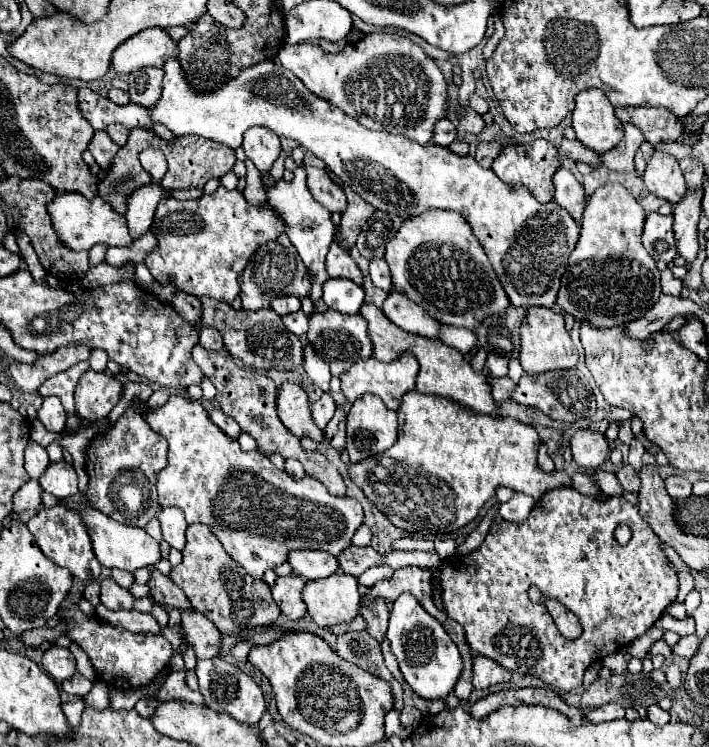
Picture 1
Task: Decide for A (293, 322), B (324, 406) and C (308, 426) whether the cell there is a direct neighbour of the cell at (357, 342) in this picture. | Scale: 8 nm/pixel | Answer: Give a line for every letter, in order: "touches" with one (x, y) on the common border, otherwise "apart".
A: touches (307, 328)
B: apart
C: apart

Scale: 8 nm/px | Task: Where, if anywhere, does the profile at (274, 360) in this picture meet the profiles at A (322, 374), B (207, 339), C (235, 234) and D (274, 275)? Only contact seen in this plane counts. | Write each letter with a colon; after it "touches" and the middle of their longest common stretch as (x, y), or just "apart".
A: touches (302, 352)
B: touches (217, 331)
C: touches (215, 299)
D: touches (256, 309)

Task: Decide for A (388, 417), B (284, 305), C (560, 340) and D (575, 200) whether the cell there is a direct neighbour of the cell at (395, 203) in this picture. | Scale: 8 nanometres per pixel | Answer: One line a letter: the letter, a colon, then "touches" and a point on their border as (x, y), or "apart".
A: apart
B: apart
C: touches (541, 306)
D: touches (567, 212)

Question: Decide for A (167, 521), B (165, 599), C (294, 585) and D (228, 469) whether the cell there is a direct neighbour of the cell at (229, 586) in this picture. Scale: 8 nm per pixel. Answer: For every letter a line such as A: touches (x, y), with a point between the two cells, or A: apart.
A: touches (186, 538)
B: touches (181, 591)
C: touches (275, 603)
D: touches (225, 550)

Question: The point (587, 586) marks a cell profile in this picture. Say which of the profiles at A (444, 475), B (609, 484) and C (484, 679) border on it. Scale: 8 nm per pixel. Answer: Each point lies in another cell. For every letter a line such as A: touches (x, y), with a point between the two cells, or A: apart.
A: touches (552, 489)
B: touches (613, 495)
C: touches (495, 661)

